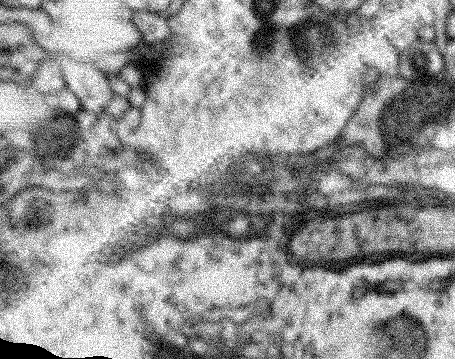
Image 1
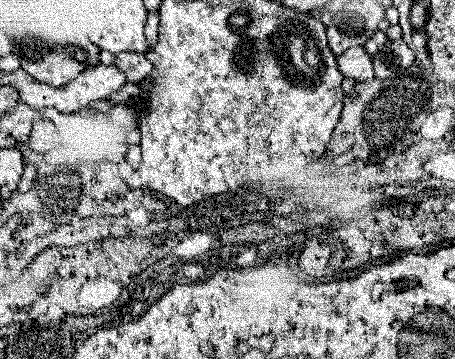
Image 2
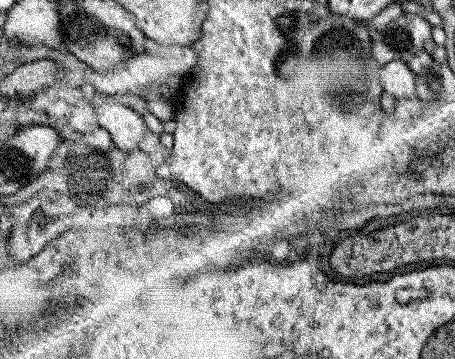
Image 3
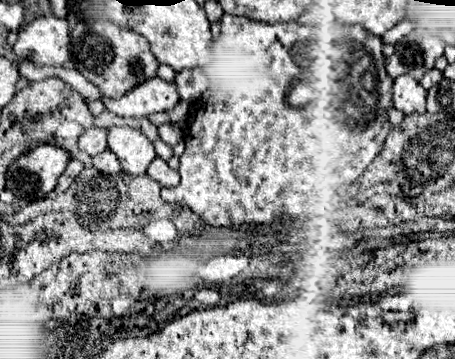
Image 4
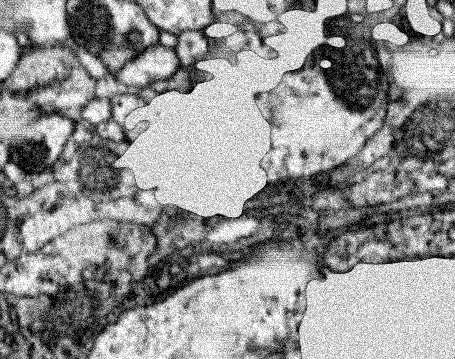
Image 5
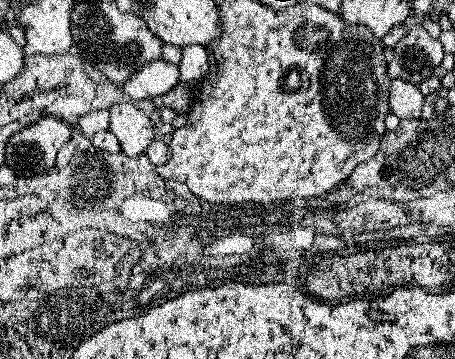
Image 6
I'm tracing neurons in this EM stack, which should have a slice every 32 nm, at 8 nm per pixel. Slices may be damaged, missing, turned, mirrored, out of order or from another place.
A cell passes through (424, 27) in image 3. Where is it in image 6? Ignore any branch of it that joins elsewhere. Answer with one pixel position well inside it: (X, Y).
(416, 56)

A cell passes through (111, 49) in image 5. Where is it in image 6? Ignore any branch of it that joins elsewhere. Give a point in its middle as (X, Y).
(118, 43)

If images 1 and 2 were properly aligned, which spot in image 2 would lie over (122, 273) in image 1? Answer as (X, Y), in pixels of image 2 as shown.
(142, 326)

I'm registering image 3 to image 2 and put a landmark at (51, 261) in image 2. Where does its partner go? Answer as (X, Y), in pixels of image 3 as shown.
(71, 240)

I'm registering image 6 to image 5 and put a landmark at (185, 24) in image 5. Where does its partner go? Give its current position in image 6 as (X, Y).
(185, 37)

